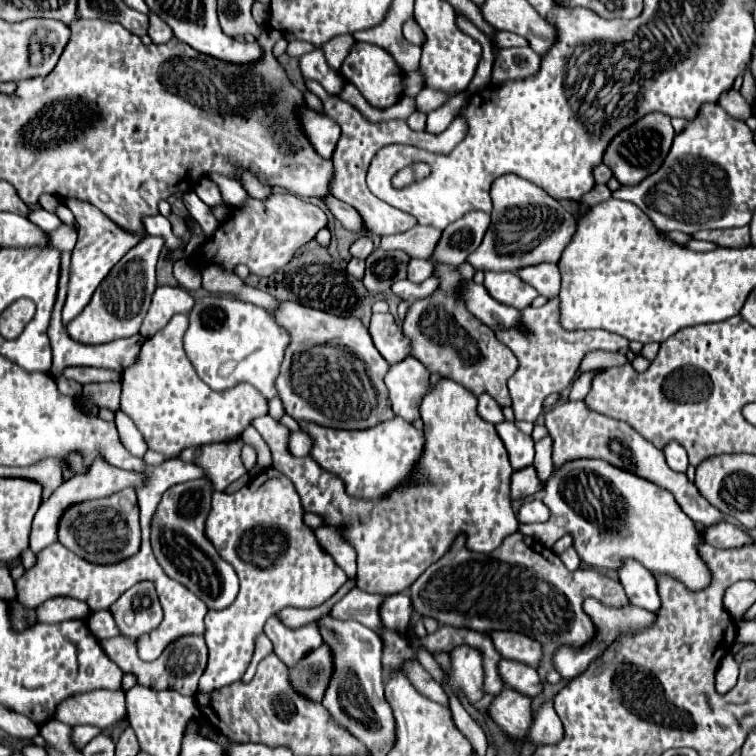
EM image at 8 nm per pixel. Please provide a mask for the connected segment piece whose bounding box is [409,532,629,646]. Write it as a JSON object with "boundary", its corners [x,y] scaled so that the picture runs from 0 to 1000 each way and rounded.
{"boundary":[[[689,704],[676,706],[660,728],[652,728],[649,733],[628,733],[615,725],[615,709],[607,709],[597,728],[578,741],[573,749],[562,754],[560,762],[554,762],[546,775],[541,778],[541,788],[546,796],[546,807],[557,817],[575,817],[581,825],[602,828],[602,831],[623,831],[634,836],[644,833],[679,833],[679,836],[694,836],[713,849],[734,849],[734,852],[753,852],[753,854],[769,854],[771,849],[779,849],[787,841],[787,831],[782,828],[782,817],[771,812],[771,794],[784,788],[795,796],[803,796],[803,802],[827,802],[829,788],[824,786],[824,775],[800,762],[798,757],[787,751],[766,751],[761,757],[750,754],[747,746],[739,741],[739,735],[721,725],[718,720],[708,717],[705,712],[692,709]]]}

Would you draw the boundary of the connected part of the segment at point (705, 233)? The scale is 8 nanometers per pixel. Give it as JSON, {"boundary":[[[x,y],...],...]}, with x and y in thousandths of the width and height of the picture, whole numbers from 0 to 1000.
{"boundary":[[[991,299],[985,302],[926,304],[917,310],[917,315],[938,317],[954,328],[985,328],[993,323]]]}

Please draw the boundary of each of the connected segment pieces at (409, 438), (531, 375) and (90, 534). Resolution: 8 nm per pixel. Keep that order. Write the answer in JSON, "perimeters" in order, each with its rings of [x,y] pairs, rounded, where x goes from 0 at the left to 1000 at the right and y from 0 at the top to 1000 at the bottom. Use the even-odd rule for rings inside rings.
{"perimeters":[[[[520,553],[491,569],[443,569],[414,558],[396,558],[396,566],[414,582],[411,606],[433,624],[454,635],[459,653],[472,659],[501,659],[530,643],[544,627],[560,593],[560,571],[533,553]]],[[[729,394],[716,407],[694,407],[689,410],[689,429],[697,431],[702,442],[694,442],[689,431],[679,437],[657,439],[657,447],[676,460],[676,466],[687,476],[684,492],[673,503],[673,519],[679,526],[679,545],[681,556],[697,556],[708,558],[710,550],[718,542],[718,529],[726,521],[745,519],[761,500],[761,492],[766,487],[766,479],[771,468],[782,463],[806,463],[806,466],[827,466],[832,460],[832,450],[808,442],[803,437],[761,437],[753,439],[739,429],[739,394]]],[[[165,646],[157,653],[142,659],[126,659],[126,661],[94,667],[78,685],[75,714],[91,728],[97,728],[102,735],[126,746],[147,746],[173,738],[173,733],[181,733],[187,717],[179,648]]]]}

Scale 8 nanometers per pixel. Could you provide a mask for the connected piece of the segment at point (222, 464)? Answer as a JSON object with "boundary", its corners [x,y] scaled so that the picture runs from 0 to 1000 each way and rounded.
{"boundary":[[[308,579],[300,585],[247,593],[239,598],[239,606],[245,611],[258,611],[269,616],[284,648],[298,648],[306,638],[311,638],[327,624],[319,611],[319,593],[321,593],[321,582]]]}

